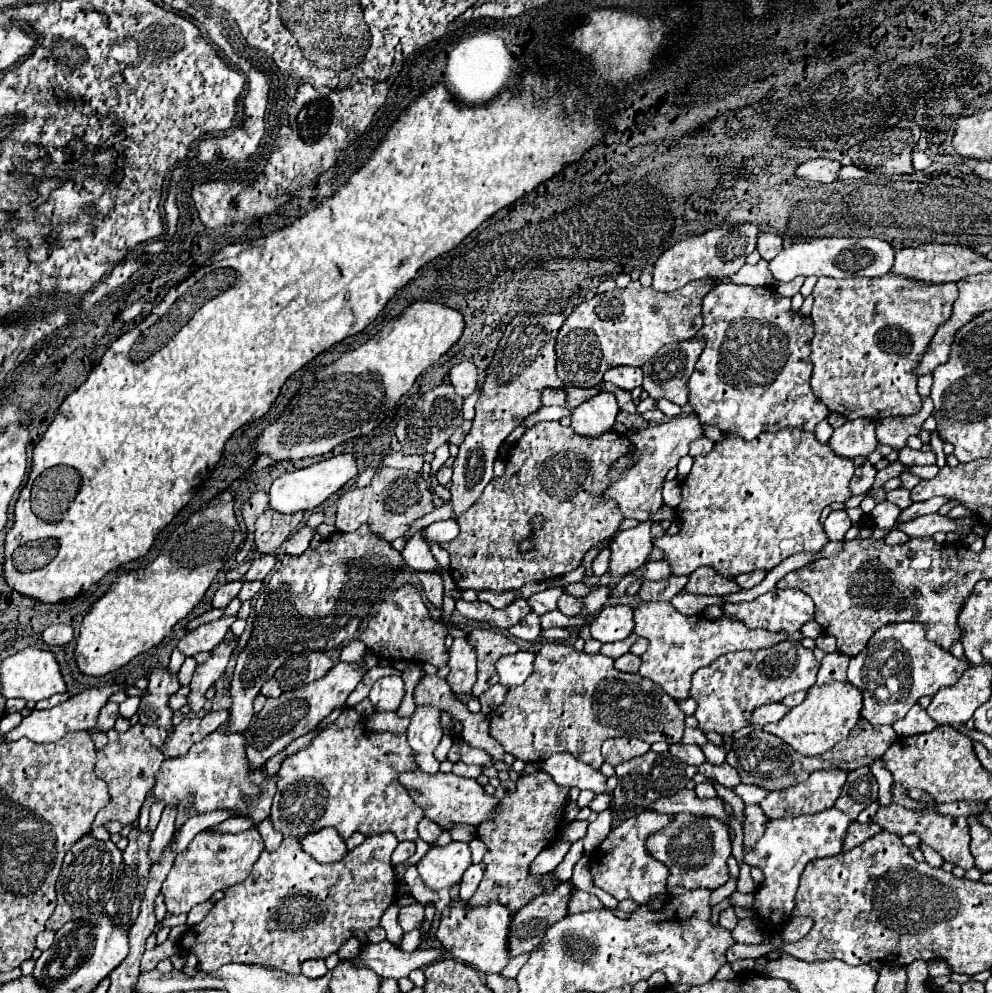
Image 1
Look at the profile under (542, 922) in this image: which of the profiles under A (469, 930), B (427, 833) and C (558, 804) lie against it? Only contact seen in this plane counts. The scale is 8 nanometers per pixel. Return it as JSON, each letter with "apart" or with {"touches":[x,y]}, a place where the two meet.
{"A":{"touches":[506,936]},"B":"apart","C":{"touches":[536,896]}}

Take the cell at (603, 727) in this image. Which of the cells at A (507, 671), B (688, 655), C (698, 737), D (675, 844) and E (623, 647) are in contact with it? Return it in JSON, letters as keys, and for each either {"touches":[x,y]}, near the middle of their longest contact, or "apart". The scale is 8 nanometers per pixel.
{"A":{"touches":[528,676]},"B":{"touches":[658,687]},"C":{"touches":[682,734]},"D":"apart","E":{"touches":[606,656]}}

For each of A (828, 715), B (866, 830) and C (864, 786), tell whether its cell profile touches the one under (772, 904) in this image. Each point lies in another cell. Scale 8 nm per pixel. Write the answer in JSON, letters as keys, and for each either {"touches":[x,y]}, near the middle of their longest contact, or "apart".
{"A":"apart","B":{"touches":[848,833]},"C":{"touches":[843,812]}}

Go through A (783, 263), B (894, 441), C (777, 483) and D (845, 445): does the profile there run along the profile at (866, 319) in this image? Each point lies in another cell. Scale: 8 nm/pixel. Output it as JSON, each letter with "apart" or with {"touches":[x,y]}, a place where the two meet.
{"A":{"touches":[853,276]},"B":{"touches":[903,415]},"C":"apart","D":{"touches":[863,417]}}

